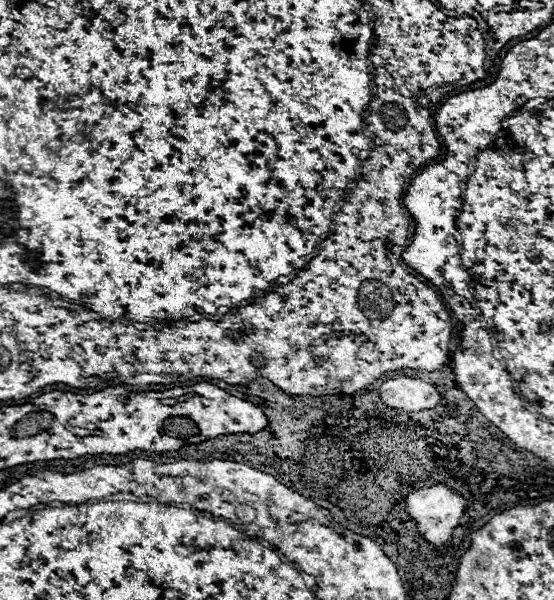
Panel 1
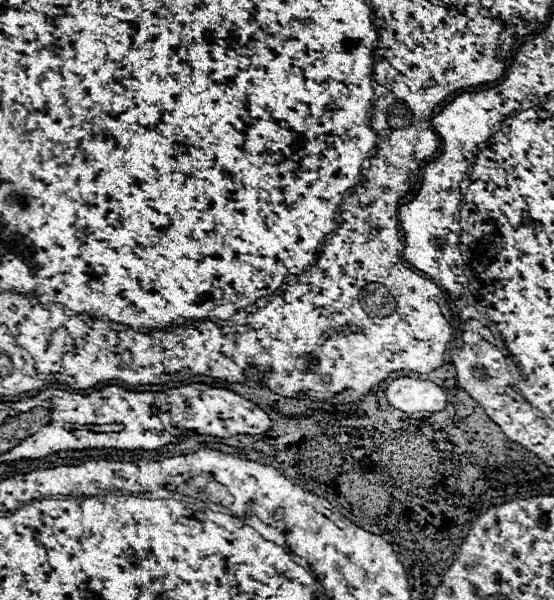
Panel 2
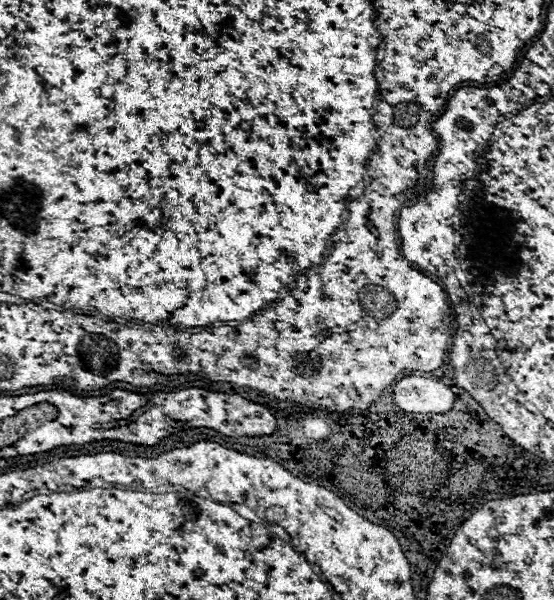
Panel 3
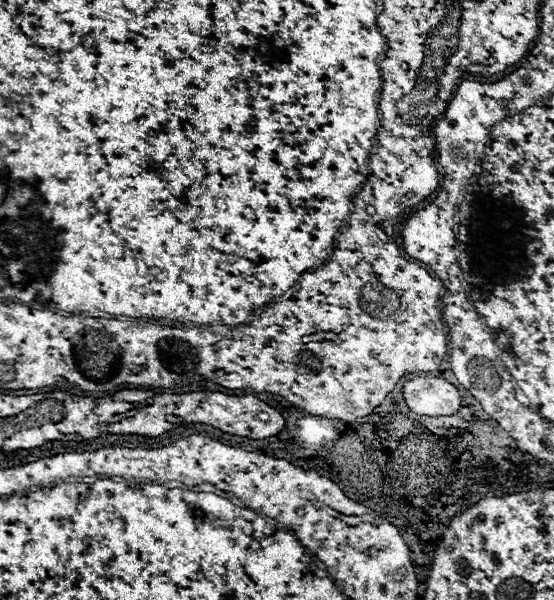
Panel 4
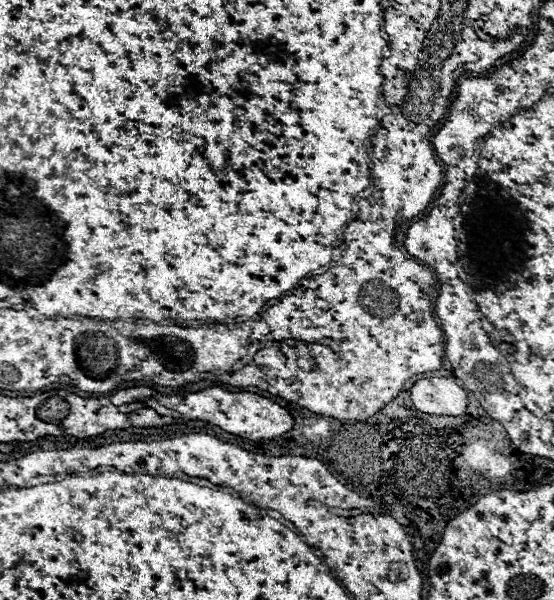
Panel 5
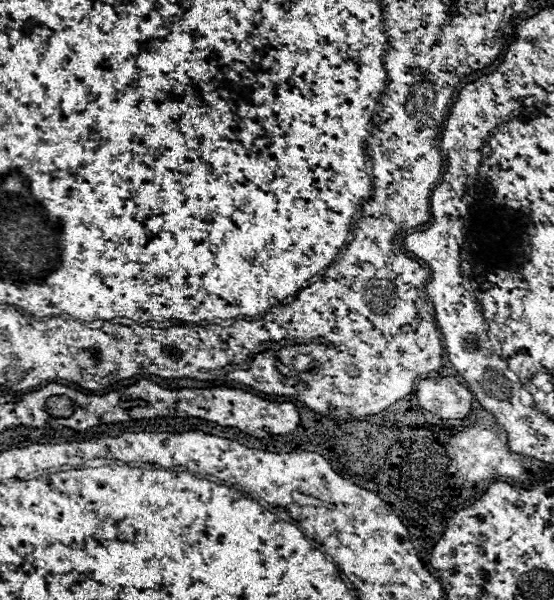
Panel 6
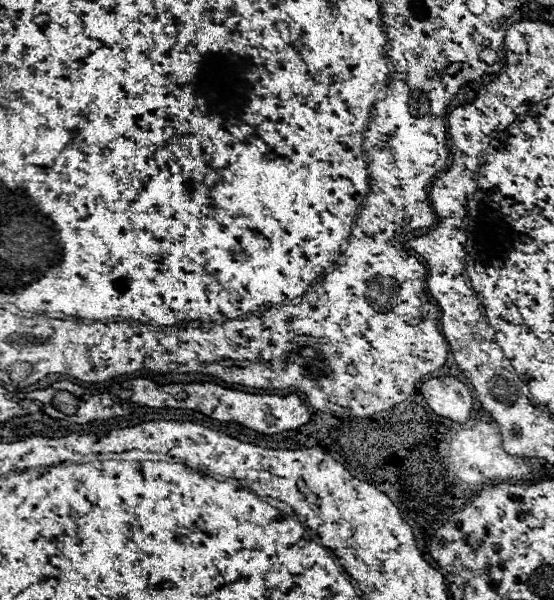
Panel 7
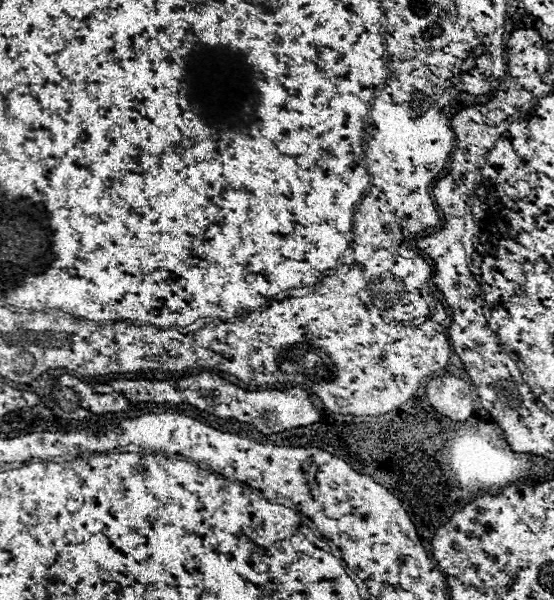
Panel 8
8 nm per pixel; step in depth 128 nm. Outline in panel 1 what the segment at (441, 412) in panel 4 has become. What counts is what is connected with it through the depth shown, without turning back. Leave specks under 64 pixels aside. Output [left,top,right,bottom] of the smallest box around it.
[378,376,440,412]

